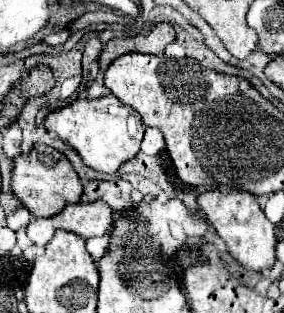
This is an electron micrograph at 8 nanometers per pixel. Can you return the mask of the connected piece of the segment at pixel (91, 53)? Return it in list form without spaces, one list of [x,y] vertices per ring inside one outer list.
[[[89,39],[85,43],[85,51],[83,51],[83,75],[87,75],[89,73],[89,65],[99,59],[101,49],[103,49],[103,43],[99,39]]]

